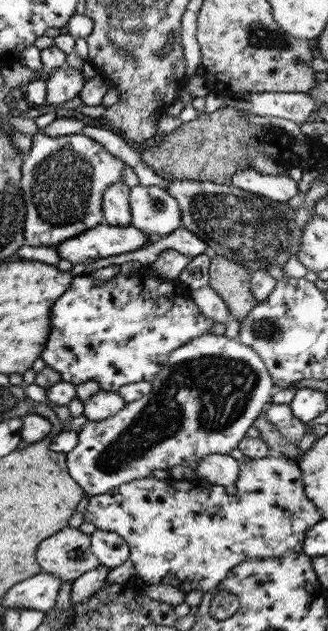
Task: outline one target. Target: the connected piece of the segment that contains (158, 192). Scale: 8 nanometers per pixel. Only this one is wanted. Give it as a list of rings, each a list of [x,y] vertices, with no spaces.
[[[139,184],[130,189],[130,206],[132,213],[132,225],[147,233],[153,239],[158,239],[169,235],[181,225],[182,217],[178,201],[169,195],[165,189],[156,185],[145,187]]]

